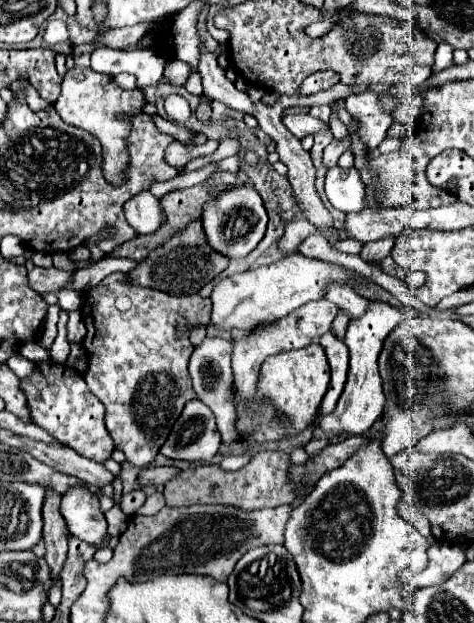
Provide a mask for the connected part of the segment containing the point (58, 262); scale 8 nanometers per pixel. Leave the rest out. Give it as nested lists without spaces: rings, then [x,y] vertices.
[[[55,252],[52,254],[53,265],[62,270],[76,271],[77,268],[70,260],[67,253]]]

